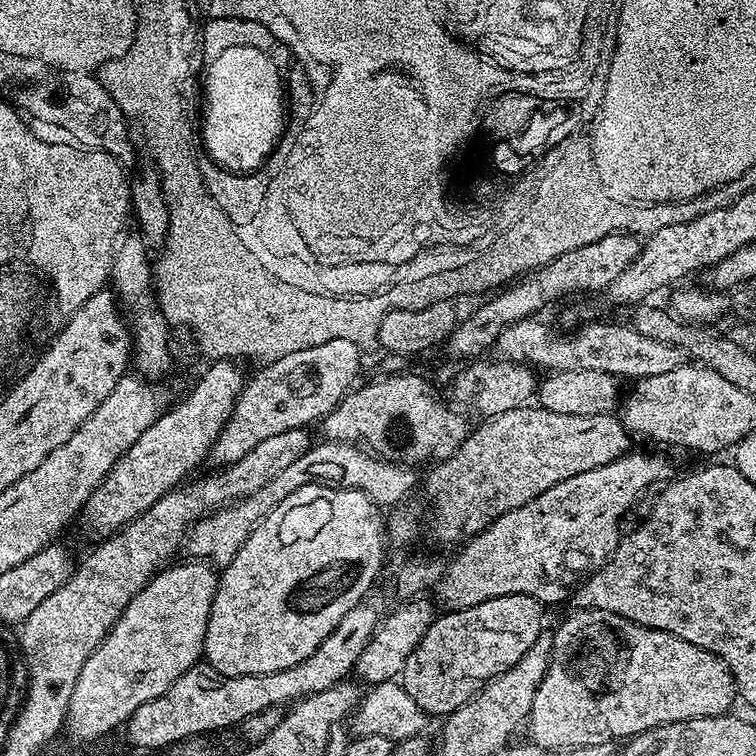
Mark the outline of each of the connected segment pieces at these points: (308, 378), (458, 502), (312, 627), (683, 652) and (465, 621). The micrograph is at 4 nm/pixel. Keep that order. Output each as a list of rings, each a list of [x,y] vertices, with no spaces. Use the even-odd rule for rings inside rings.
[[[334,338],[330,342],[322,342],[322,346],[310,346],[310,350],[294,350],[294,354],[286,354],[286,358],[278,358],[259,369],[256,377],[249,379],[240,392],[240,397],[234,402],[234,410],[222,426],[218,438],[212,443],[208,452],[208,460],[216,468],[225,468],[238,458],[246,458],[254,446],[266,442],[266,438],[275,438],[286,430],[308,428],[312,423],[323,421],[340,404],[341,400],[352,391],[357,383],[356,375],[360,372],[361,345],[346,342],[346,338]]]
[[[541,406],[532,407],[506,410],[485,419],[480,422],[484,424],[477,428],[475,425],[469,431],[466,442],[462,442],[462,446],[458,446],[450,458],[433,463],[427,469],[422,492],[428,503],[428,521],[424,528],[430,539],[440,544],[459,545],[467,542],[489,528],[502,514],[518,506],[526,506],[526,502],[538,498],[538,494],[546,494],[550,486],[558,486],[558,482],[566,482],[566,478],[574,478],[574,474],[586,474],[586,470],[606,466],[606,462],[614,462],[629,451],[630,433],[619,415],[560,414]]]
[[[317,484],[302,486],[302,490],[294,490],[290,498],[278,502],[278,506],[274,506],[274,510],[270,510],[270,514],[262,518],[250,538],[246,538],[242,550],[234,554],[234,562],[230,562],[219,573],[204,639],[203,659],[206,663],[227,676],[249,676],[281,672],[310,658],[310,654],[314,654],[314,650],[318,650],[318,646],[322,646],[322,642],[335,630],[338,622],[342,622],[342,618],[346,618],[346,614],[350,614],[350,610],[354,610],[354,606],[358,606],[367,597],[364,595],[371,590],[372,583],[380,576],[380,567],[384,564],[384,540],[386,544],[386,520],[385,517],[380,517],[380,512],[381,509],[364,492],[353,488],[327,488]]]
[[[593,608],[585,609],[583,613],[584,626],[578,630],[578,635],[584,640],[588,640],[588,644],[612,644],[612,656],[616,656],[616,660],[620,660],[620,664],[616,664],[616,668],[620,668],[620,692],[616,692],[616,688],[608,688],[608,692],[584,692],[584,688],[580,688],[580,684],[576,684],[576,680],[572,680],[572,676],[564,676],[564,672],[568,672],[568,668],[564,668],[564,664],[556,664],[554,668],[548,668],[548,673],[542,678],[542,682],[538,686],[538,690],[534,694],[534,702],[532,703],[532,709],[528,715],[526,721],[526,729],[530,735],[531,743],[536,744],[538,747],[544,749],[563,749],[574,748],[582,746],[590,746],[594,743],[602,743],[604,741],[624,742],[629,737],[638,736],[644,731],[648,731],[654,727],[660,727],[663,724],[678,723],[683,720],[697,719],[700,716],[722,716],[729,711],[728,708],[732,704],[732,699],[735,701],[738,696],[738,689],[736,687],[736,681],[733,679],[732,671],[728,668],[728,665],[720,659],[719,656],[715,656],[713,652],[707,652],[702,650],[698,646],[694,646],[690,642],[686,642],[682,638],[678,638],[674,634],[669,632],[663,632],[662,630],[654,628],[643,628],[640,624],[633,624],[626,618],[622,618],[614,614],[613,612],[607,612],[606,610],[594,610]],[[610,627],[614,627],[617,633],[608,632]]]
[[[506,594],[502,598],[490,598],[486,602],[478,602],[478,606],[457,608],[437,615],[436,620],[426,630],[425,636],[408,658],[410,698],[414,698],[414,702],[418,702],[418,706],[422,706],[422,710],[428,713],[429,717],[448,717],[451,712],[471,700],[488,681],[510,670],[510,666],[514,666],[518,658],[522,658],[530,650],[530,646],[534,646],[534,642],[542,634],[540,623],[544,620],[543,611],[545,612],[545,609],[540,601],[526,594]]]

